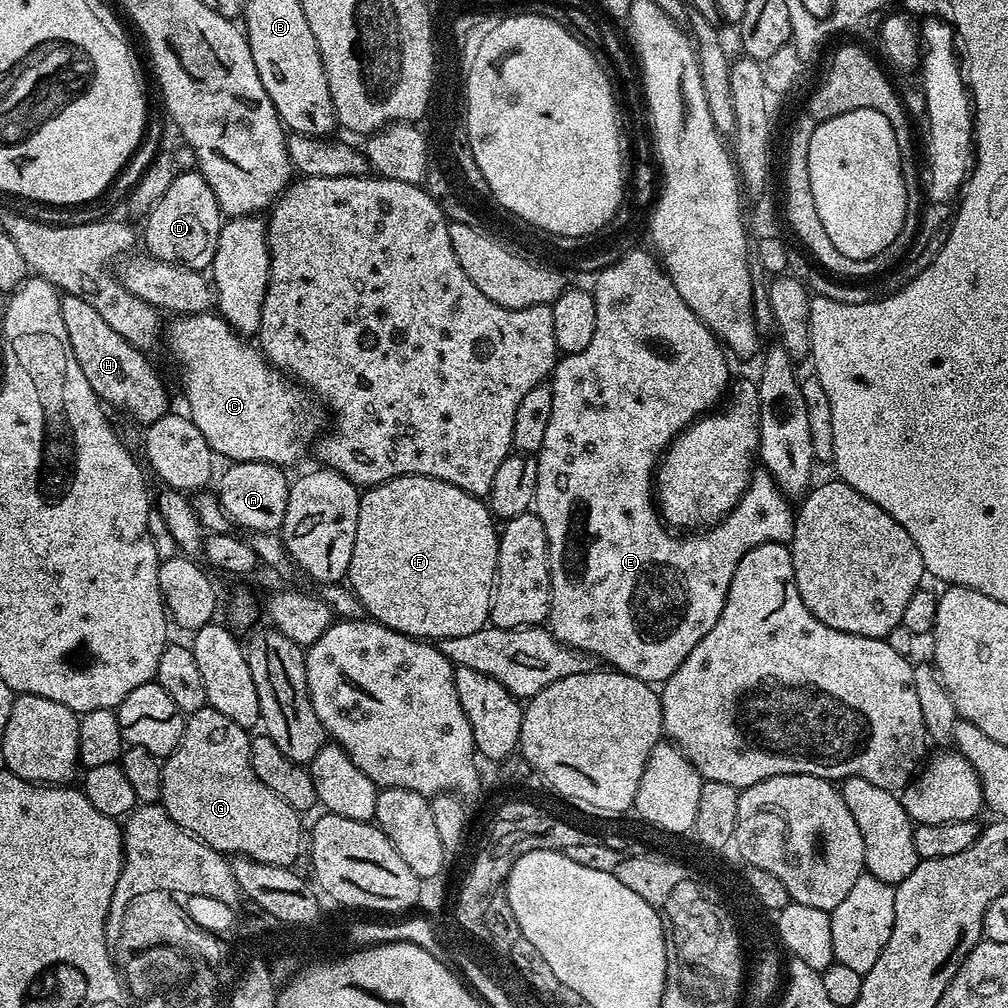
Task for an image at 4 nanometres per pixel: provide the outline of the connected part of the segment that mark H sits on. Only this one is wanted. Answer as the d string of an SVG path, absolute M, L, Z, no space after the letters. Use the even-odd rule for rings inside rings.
M65 295L60 301L60 309L74 358L78 358L82 374L86 374L86 382L90 382L92 389L109 409L117 408L133 416L140 426L153 424L158 422L158 418L169 415L168 392L155 366L144 357L147 355L141 349L126 342L118 330L110 330L102 314L82 298Z

